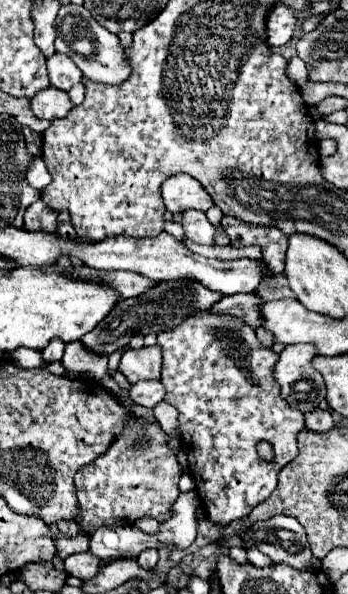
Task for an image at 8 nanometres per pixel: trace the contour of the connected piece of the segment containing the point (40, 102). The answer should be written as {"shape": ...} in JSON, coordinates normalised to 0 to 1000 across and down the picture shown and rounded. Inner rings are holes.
{"shape":[[[141,146],[135,153],[118,153],[112,160],[101,160],[101,167],[89,167],[89,184],[106,197],[118,200],[164,200],[164,197],[187,197],[204,190],[216,177],[204,173],[198,157],[170,153],[158,146]]]}

